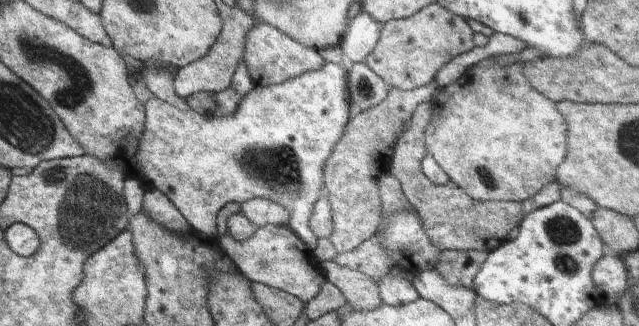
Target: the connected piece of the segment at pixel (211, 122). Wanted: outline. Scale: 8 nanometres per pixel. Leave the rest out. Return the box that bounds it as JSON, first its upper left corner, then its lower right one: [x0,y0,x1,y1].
[135,64,354,251]

